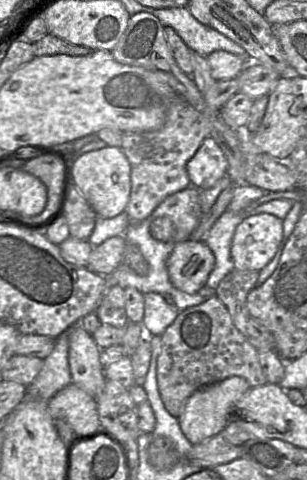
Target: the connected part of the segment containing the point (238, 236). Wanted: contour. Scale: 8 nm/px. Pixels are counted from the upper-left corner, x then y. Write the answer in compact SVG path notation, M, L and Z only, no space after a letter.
M269 213L246 216L232 238L234 268L260 272L275 256L282 239L282 219Z

